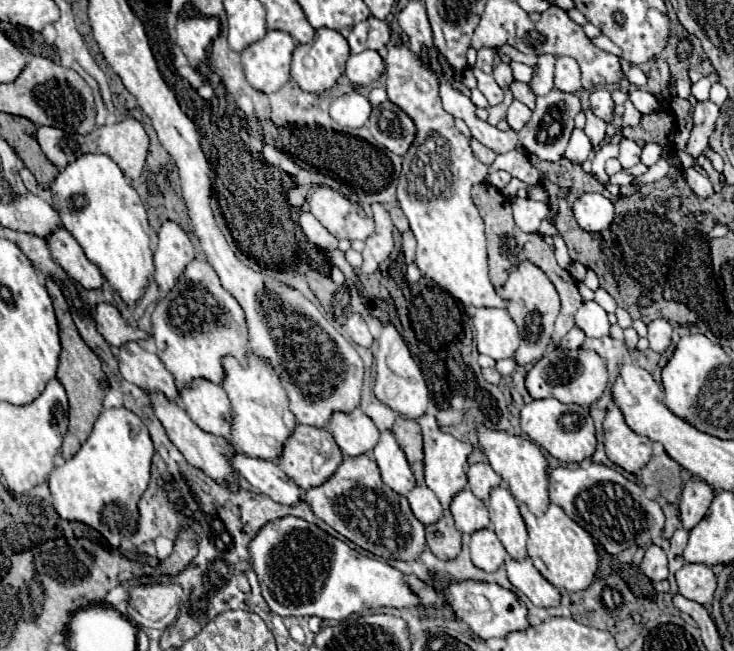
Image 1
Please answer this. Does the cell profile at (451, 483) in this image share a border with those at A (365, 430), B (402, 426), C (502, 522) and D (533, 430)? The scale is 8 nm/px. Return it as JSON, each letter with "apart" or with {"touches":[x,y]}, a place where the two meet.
{"A":"apart","B":{"touches":[423,449]},"C":"apart","D":"apart"}

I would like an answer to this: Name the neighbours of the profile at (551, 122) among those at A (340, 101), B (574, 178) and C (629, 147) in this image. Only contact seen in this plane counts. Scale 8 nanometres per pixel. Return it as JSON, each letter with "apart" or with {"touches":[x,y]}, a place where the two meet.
{"A":"apart","B":{"touches":[547,160]},"C":"apart"}

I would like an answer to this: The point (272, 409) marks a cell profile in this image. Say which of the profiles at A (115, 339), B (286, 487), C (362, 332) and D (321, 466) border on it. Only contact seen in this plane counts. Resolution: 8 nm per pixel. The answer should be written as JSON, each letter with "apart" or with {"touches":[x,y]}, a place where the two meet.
{"A":"apart","B":{"touches":[254,456]},"C":"apart","D":{"touches":[285,441]}}

